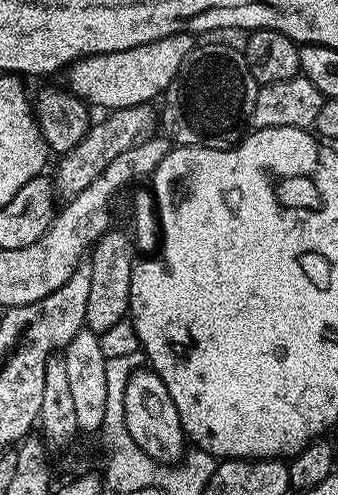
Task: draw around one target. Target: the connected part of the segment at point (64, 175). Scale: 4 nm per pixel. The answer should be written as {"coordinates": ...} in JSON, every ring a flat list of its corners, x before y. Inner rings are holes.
{"coordinates":[[153,103,115,108,107,111,103,116,106,117,99,124,98,121,91,123,88,134,80,142,80,146,65,153,61,157,62,165,52,172,52,179,59,197,69,198,80,194,80,190,84,190,88,182,93,182,100,174,100,170,104,170,104,166,112,162,112,158,124,154,124,150,136,146,139,140,155,135,160,124,160,116]]}

